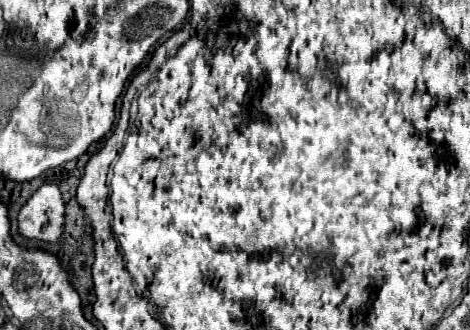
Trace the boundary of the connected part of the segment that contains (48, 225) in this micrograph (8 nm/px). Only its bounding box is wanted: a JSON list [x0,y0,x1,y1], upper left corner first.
[17,184,65,246]

